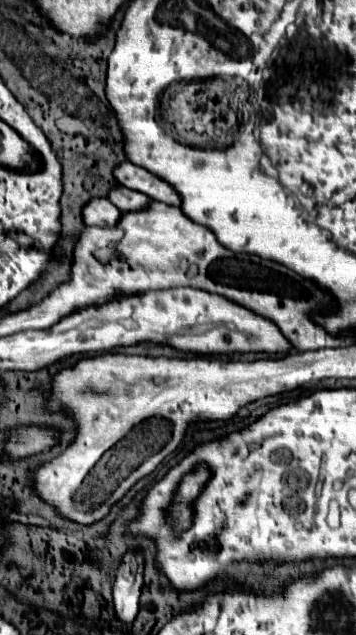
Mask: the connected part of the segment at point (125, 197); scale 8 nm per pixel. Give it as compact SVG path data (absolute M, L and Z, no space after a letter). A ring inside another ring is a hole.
M121 185L113 187L107 195L107 199L119 209L119 211L137 211L137 209L143 209L147 203L149 203L149 197L137 193L137 191L131 191L131 189L125 189Z

